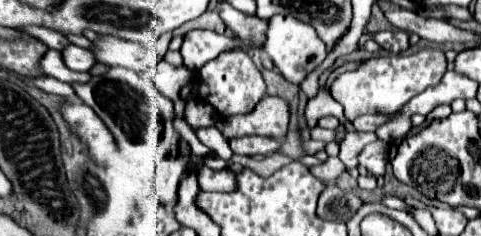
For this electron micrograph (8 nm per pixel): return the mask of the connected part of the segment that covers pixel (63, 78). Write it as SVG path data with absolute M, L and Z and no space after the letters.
M48 50L46 52L46 56L42 58L42 70L48 76L52 76L52 78L56 78L60 82L68 82L68 84L90 80L90 74L80 74L80 72L68 70L66 64L64 64L64 60L62 60L62 54L56 52L56 50Z

